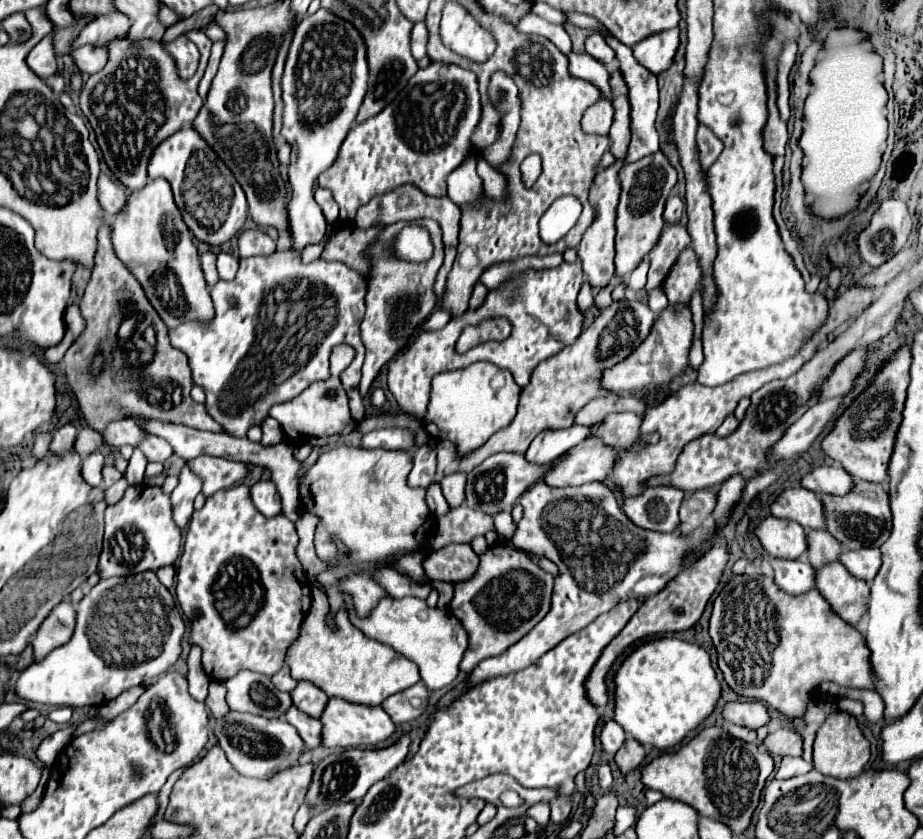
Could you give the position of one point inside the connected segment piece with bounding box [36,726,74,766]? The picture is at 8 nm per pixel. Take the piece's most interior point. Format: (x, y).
(49, 749)

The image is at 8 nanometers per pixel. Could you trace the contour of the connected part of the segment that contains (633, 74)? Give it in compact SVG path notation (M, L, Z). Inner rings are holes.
M598 30L600 36L606 40L606 44L616 52L616 58L620 62L620 70L624 74L624 80L628 84L628 98L630 98L630 130L632 130L632 142L630 142L630 148L628 148L628 162L634 162L634 160L640 160L644 156L650 156L650 154L656 154L660 150L658 146L658 130L654 126L656 122L656 112L658 112L658 84L656 84L656 76L650 74L650 70L646 70L644 66L638 66L638 62L634 62L634 56L632 56L632 50L618 42L614 36L610 36L606 30Z

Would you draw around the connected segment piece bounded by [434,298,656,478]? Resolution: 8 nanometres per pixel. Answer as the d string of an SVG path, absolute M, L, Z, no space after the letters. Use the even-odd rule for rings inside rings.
M618 300L612 302L608 308L602 310L602 314L592 322L590 328L582 332L582 338L574 342L574 346L562 348L554 358L546 358L546 362L540 362L530 378L530 384L520 394L518 414L506 430L500 430L490 438L482 448L478 448L474 454L466 458L458 458L454 446L448 440L440 440L434 444L434 450L438 454L438 478L452 474L456 470L470 472L474 466L478 466L484 458L496 454L496 452L526 452L530 442L542 432L542 430L556 430L566 428L574 424L576 412L586 406L590 400L610 394L606 388L602 388L600 378L602 370L622 362L626 356L630 356L642 340L648 336L650 326L654 322L656 314L640 300Z

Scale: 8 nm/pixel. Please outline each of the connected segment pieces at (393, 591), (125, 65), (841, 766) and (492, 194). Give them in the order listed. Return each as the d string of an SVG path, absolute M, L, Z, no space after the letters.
M382 568L374 572L374 580L378 582L378 586L390 596L390 598L406 598L406 596L414 596L420 600L426 600L430 594L430 584L416 584L406 576L400 576L396 570L392 568Z
M110 12L110 14L102 14L92 18L76 36L73 43L73 50L84 46L85 44L100 44L100 46L108 46L110 44L110 58L108 64L98 72L92 74L82 92L80 92L80 110L82 114L88 118L90 126L96 132L96 140L98 146L104 154L104 160L108 164L108 168L112 170L112 174L130 190L140 190L146 186L148 182L148 162L152 158L152 152L156 146L160 146L168 136L172 136L174 132L182 130L184 124L190 124L198 110L202 108L202 98L198 96L196 88L198 82L206 70L206 62L210 56L210 48L212 48L212 40L202 32L202 30L192 30L188 32L188 38L198 46L200 50L200 66L196 70L196 74L190 80L180 80L176 74L176 64L170 58L170 54L166 54L164 44L162 42L130 42L124 34L128 34L130 28L130 20L124 14L118 12Z
M832 712L824 724L816 732L814 740L814 768L820 774L834 776L834 778L854 778L864 770L864 764L870 758L870 744L862 736L856 718L848 712Z
M482 157L477 158L477 172L483 181L486 196L498 201L506 196L506 180Z

